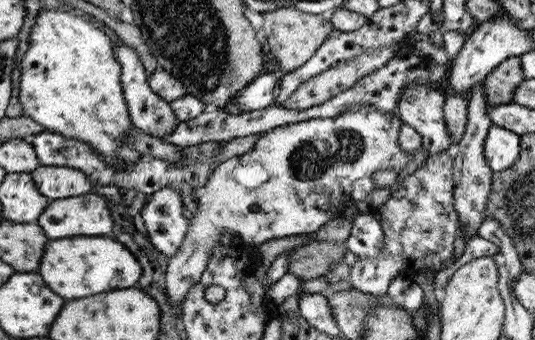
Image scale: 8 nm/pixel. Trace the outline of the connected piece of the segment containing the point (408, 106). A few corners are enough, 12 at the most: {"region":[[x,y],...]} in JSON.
{"region":[[412,82],[396,114],[422,136],[421,149],[453,143],[444,95]]}

